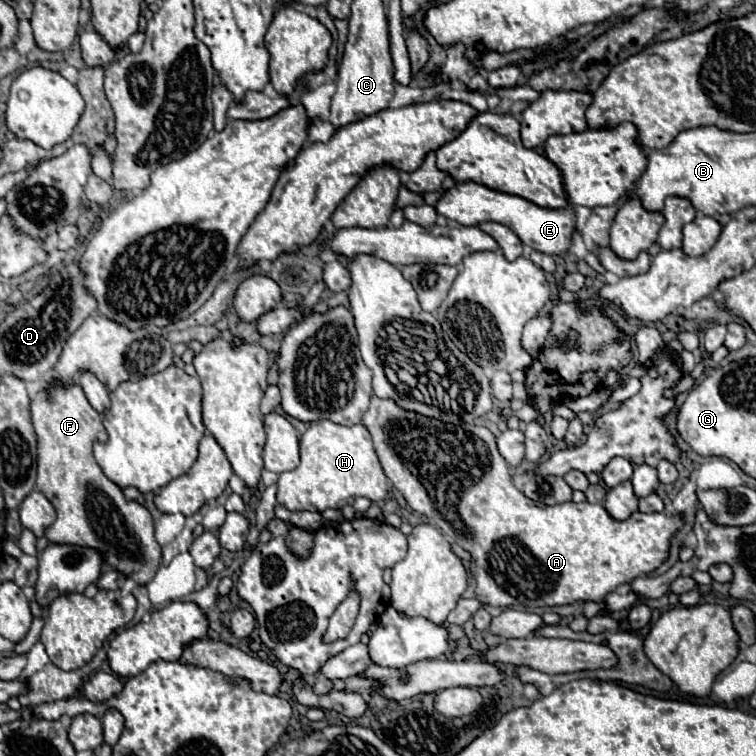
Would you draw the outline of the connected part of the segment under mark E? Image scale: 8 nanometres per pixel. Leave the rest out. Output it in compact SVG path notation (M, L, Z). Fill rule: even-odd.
M473 181L459 183L459 187L455 185L447 191L443 191L443 197L437 201L435 211L437 211L437 215L453 219L459 225L479 225L483 221L497 221L497 223L513 229L525 245L533 247L535 251L549 253L549 255L559 255L559 253L567 251L567 247L571 243L573 227L575 227L573 207L543 209L543 207L537 207L535 203L531 203L527 199L521 199L517 195L499 193L499 191L487 189L485 185L479 185L479 183L473 183Z

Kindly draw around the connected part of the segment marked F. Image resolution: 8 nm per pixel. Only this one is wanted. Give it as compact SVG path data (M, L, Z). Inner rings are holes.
M47 381L47 385L31 401L31 423L37 433L37 489L53 503L57 519L45 529L45 537L51 543L71 543L97 547L105 555L109 567L119 569L129 579L147 585L161 565L161 545L153 537L151 513L139 503L127 503L123 491L105 477L93 457L93 441L105 441L105 427L101 413L97 413L87 401L79 383Z

